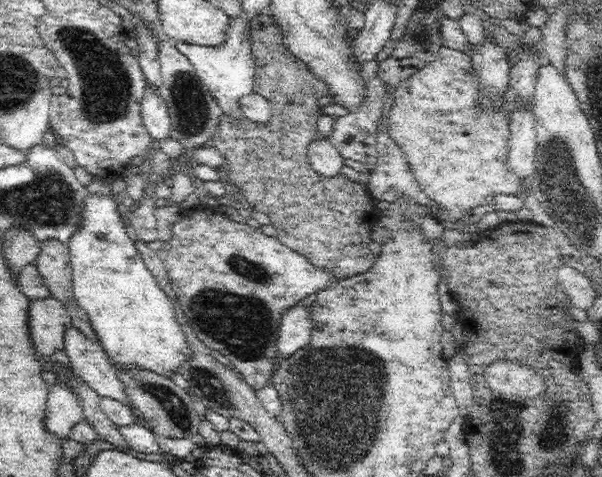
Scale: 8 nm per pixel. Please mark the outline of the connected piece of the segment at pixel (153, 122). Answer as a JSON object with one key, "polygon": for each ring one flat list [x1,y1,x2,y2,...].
{"polygon":[[147,90,146,101,142,102,143,126,151,137,153,146,158,147,170,138,172,131,166,105,159,94]]}

